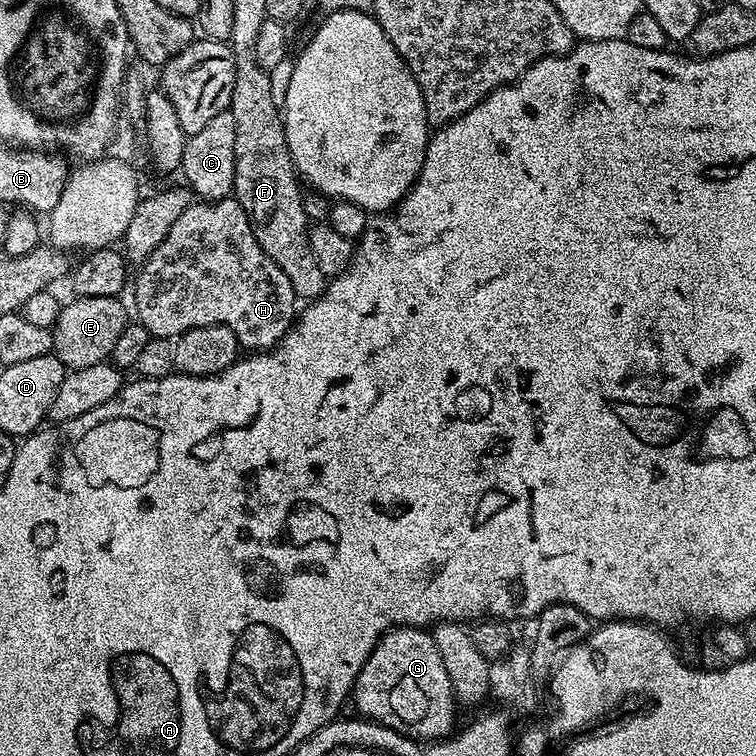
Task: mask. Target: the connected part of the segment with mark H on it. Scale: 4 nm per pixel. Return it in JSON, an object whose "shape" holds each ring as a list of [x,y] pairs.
{"shape":[[[235,198],[227,200],[214,200],[211,202],[193,202],[186,210],[182,210],[182,214],[178,214],[178,222],[174,222],[174,226],[170,226],[170,234],[166,234],[166,238],[162,238],[162,242],[154,249],[151,254],[144,259],[144,263],[139,265],[137,274],[134,276],[134,284],[136,280],[136,316],[135,319],[148,331],[149,337],[169,337],[175,338],[181,336],[186,330],[197,328],[198,326],[214,326],[221,324],[230,330],[234,330],[236,340],[240,343],[241,349],[244,350],[271,350],[280,343],[280,339],[292,329],[294,321],[298,316],[298,297],[296,291],[292,288],[290,278],[286,278],[286,274],[278,265],[269,258],[262,250],[262,246],[258,246],[258,238],[254,238],[254,230],[252,223],[248,220],[246,210],[242,210],[242,206]]]}

